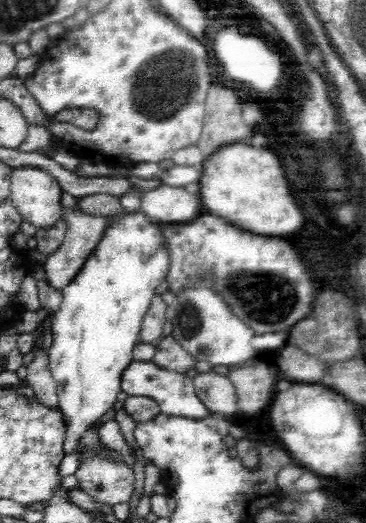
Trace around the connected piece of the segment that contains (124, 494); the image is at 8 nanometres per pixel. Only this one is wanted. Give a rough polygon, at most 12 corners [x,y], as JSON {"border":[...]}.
{"border":[[111,409],[79,438],[84,451],[77,488],[96,502],[130,502],[136,484],[130,463],[87,456]]}

